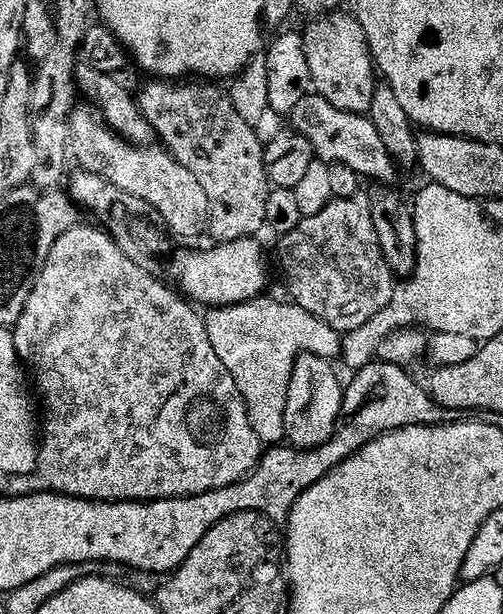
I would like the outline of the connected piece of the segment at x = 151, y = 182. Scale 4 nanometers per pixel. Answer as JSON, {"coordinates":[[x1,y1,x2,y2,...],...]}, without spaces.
{"coordinates":[[75,108,71,115,70,131,72,145,77,151,78,165,92,171,110,183,116,183,128,195,152,203,156,211,166,221,169,232,178,237,198,237,207,232,211,222,211,203,204,187,196,179,188,166,182,166,174,154,165,148,134,145,119,137,93,108]]}

